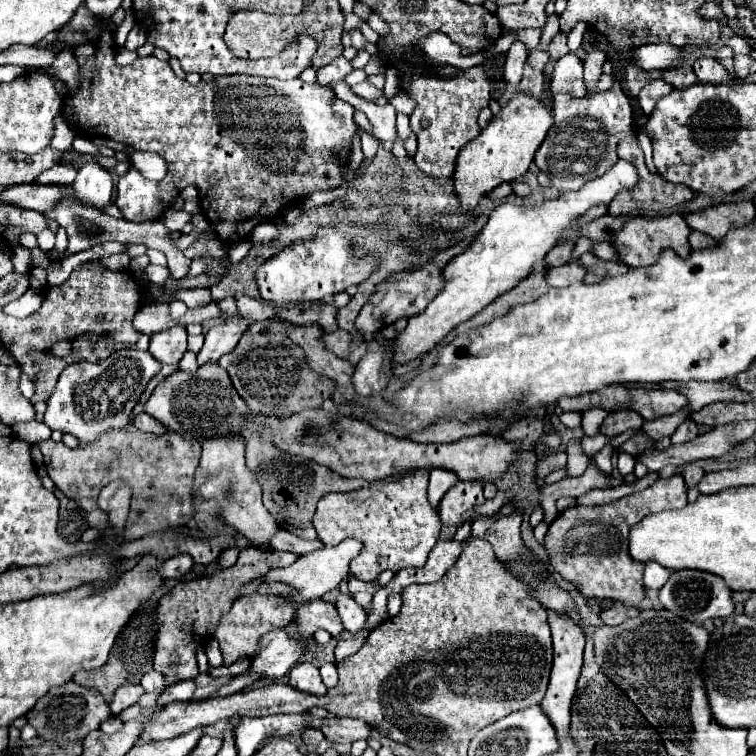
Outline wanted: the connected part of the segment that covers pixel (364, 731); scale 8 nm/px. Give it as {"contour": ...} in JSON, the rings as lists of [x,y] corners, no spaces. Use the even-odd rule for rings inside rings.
{"contour":[[[310,717],[308,727],[320,727],[324,737],[332,743],[354,743],[358,739],[368,739],[372,727],[362,719],[318,719]]]}

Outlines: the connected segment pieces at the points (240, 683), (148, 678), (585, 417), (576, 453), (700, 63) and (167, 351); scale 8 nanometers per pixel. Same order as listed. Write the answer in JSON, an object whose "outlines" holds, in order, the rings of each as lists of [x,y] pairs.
{"outlines":[[[[236,675],[236,677],[232,677],[226,685],[222,685],[222,687],[216,691],[216,695],[218,695],[218,697],[226,697],[226,695],[232,695],[232,693],[238,693],[238,691],[242,691],[242,689],[250,687],[254,681],[258,681],[258,677],[244,677],[244,675]]],[[[150,671],[150,673],[146,673],[146,675],[142,677],[140,685],[144,687],[144,691],[146,691],[146,693],[154,693],[154,691],[162,689],[162,685],[164,685],[164,679],[162,679],[162,677],[158,677],[154,671]]],[[[596,407],[596,409],[586,409],[586,411],[582,413],[582,429],[584,429],[584,433],[586,433],[586,435],[596,435],[596,433],[600,431],[600,423],[602,423],[608,415],[610,415],[610,411],[600,409],[600,407]]],[[[580,443],[568,445],[566,453],[568,453],[568,465],[566,465],[566,473],[568,475],[566,477],[580,477],[588,467],[588,457],[584,455]]],[[[698,59],[694,63],[694,73],[700,83],[728,83],[730,73],[714,59]]],[[[172,327],[166,331],[160,331],[150,337],[150,349],[148,349],[160,363],[176,365],[184,353],[186,347],[186,327]]]]}

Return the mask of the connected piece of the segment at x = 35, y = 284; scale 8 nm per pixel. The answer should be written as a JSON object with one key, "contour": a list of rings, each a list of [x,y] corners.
{"contour":[[[34,268],[30,277],[30,288],[40,289],[47,284],[47,271],[42,268]]]}

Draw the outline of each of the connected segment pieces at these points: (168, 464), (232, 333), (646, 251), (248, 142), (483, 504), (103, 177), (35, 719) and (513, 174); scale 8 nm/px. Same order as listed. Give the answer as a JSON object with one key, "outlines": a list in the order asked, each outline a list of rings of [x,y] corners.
{"outlines":[[[[126,425],[124,429],[112,429],[104,433],[94,443],[80,443],[76,449],[68,449],[64,443],[56,443],[52,439],[38,443],[44,465],[56,483],[56,487],[70,499],[80,501],[86,509],[88,525],[104,531],[104,515],[96,503],[98,493],[110,481],[122,479],[132,487],[132,507],[126,521],[126,527],[120,531],[124,541],[140,539],[148,533],[162,531],[168,527],[188,525],[194,519],[194,473],[200,461],[202,445],[198,441],[186,441],[174,431],[166,431],[164,435],[150,435],[134,429],[134,425]]],[[[226,297],[226,299],[222,299],[222,301],[218,301],[218,307],[220,307],[222,311],[226,311],[226,313],[230,315],[230,319],[226,319],[222,325],[212,327],[212,329],[206,333],[204,347],[202,347],[202,351],[196,355],[198,365],[206,365],[208,361],[216,363],[222,355],[230,353],[230,351],[238,345],[242,333],[244,333],[244,331],[250,327],[250,323],[252,323],[250,319],[242,317],[242,315],[238,313],[238,309],[234,309],[234,299],[232,299],[232,297]]],[[[670,215],[670,217],[658,217],[658,219],[634,217],[622,227],[622,231],[616,235],[612,245],[618,251],[620,261],[624,261],[628,267],[648,267],[648,265],[654,265],[660,253],[666,249],[672,249],[678,257],[688,257],[690,255],[690,245],[688,245],[690,233],[692,229],[686,225],[682,215]]],[[[84,5],[76,11],[68,27],[56,35],[72,47],[80,65],[78,91],[64,99],[62,111],[66,119],[88,138],[101,136],[124,143],[134,151],[154,151],[168,163],[168,175],[158,183],[146,183],[146,177],[134,167],[128,175],[120,177],[116,205],[124,219],[134,223],[160,219],[180,195],[182,187],[192,183],[200,191],[202,213],[212,223],[212,231],[230,247],[248,239],[256,225],[274,221],[288,207],[300,205],[308,193],[336,189],[344,181],[346,165],[342,165],[338,153],[346,145],[352,145],[358,125],[354,123],[354,107],[338,99],[330,87],[318,87],[302,79],[280,81],[254,75],[220,75],[208,83],[190,85],[186,79],[174,75],[170,63],[154,55],[138,57],[132,64],[118,67],[114,63],[114,35]]],[[[458,481],[440,501],[438,517],[442,525],[460,525],[474,521],[474,517],[496,515],[505,500],[505,493],[498,491],[492,501],[482,495],[482,483],[476,481]]],[[[86,163],[78,171],[78,177],[76,177],[72,189],[84,203],[88,203],[96,209],[104,209],[112,203],[114,185],[112,185],[110,173],[104,167],[100,167],[98,163]]],[[[68,681],[62,687],[50,689],[34,709],[26,713],[28,723],[38,731],[38,737],[44,741],[54,741],[56,745],[72,745],[76,739],[84,739],[90,731],[100,729],[100,723],[112,717],[108,703],[102,699],[102,695],[96,689],[86,689],[82,685],[76,685],[74,681]]],[[[516,91],[512,101],[506,107],[502,107],[500,113],[492,117],[488,127],[482,129],[480,135],[474,141],[470,141],[458,155],[452,179],[454,179],[454,193],[460,199],[462,211],[464,213],[472,211],[478,205],[478,199],[488,195],[500,183],[508,183],[522,177],[528,171],[534,153],[542,145],[550,125],[552,115],[542,105],[542,101]]]]}

